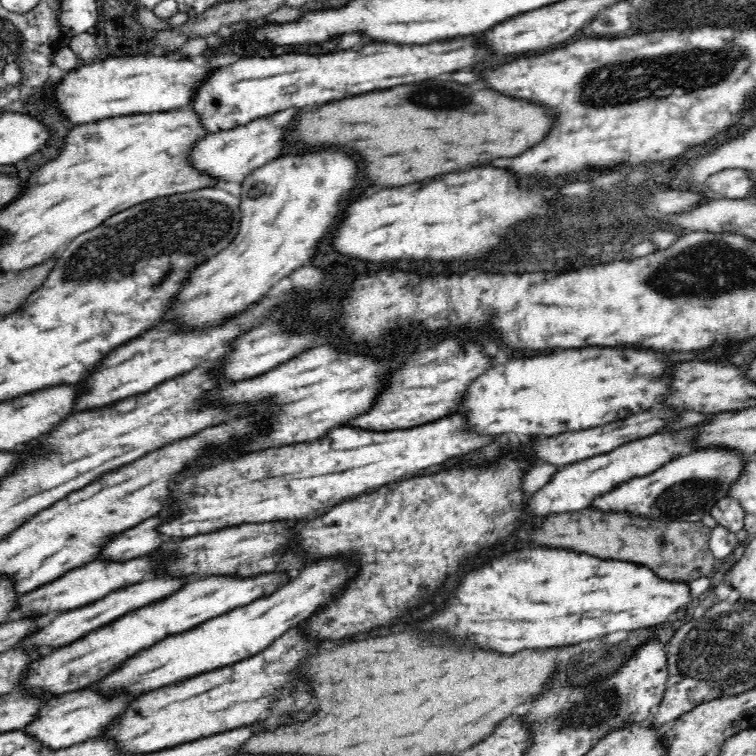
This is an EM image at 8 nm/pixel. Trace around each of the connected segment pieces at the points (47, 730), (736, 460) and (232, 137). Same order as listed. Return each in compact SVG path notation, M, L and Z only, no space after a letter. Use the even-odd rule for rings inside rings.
M76 690L76 692L66 692L52 698L46 706L42 707L37 714L37 719L33 720L25 726L26 734L35 736L47 748L68 748L72 744L78 744L82 740L100 736L104 732L104 728L108 728L128 706L128 698L116 698L112 702L106 702L106 696L90 690Z
M694 448L672 462L662 465L648 476L632 478L619 484L609 493L598 495L592 505L602 512L627 512L636 516L655 518L661 522L696 522L701 520L702 516L710 514L711 508L721 498L729 496L729 488L739 479L745 464L744 454L733 448Z
M264 116L260 120L254 120L252 124L244 124L240 128L232 128L228 132L216 132L206 136L192 148L190 152L190 162L196 166L200 172L214 176L220 182L242 182L244 172L254 170L258 166L264 166L268 160L274 160L276 156L282 154L282 146L288 136L288 128L276 126L272 116Z

